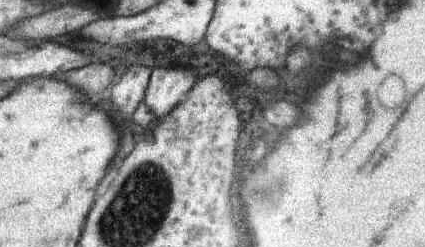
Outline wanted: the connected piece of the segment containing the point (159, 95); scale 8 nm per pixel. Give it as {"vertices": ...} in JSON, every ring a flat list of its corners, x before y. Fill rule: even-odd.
{"vertices":[[156,63,150,73,150,80,146,89,145,103,153,111,158,120,171,109,179,105,197,80,197,68,168,68]]}

